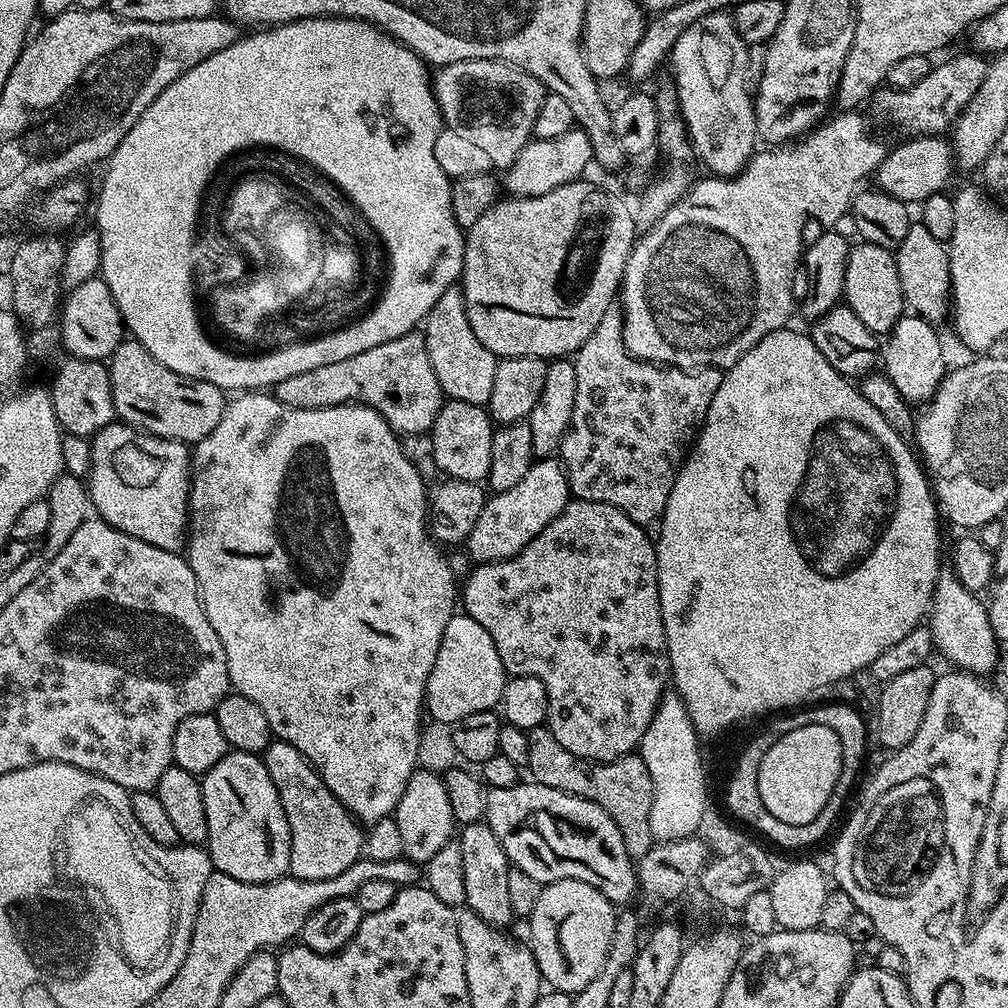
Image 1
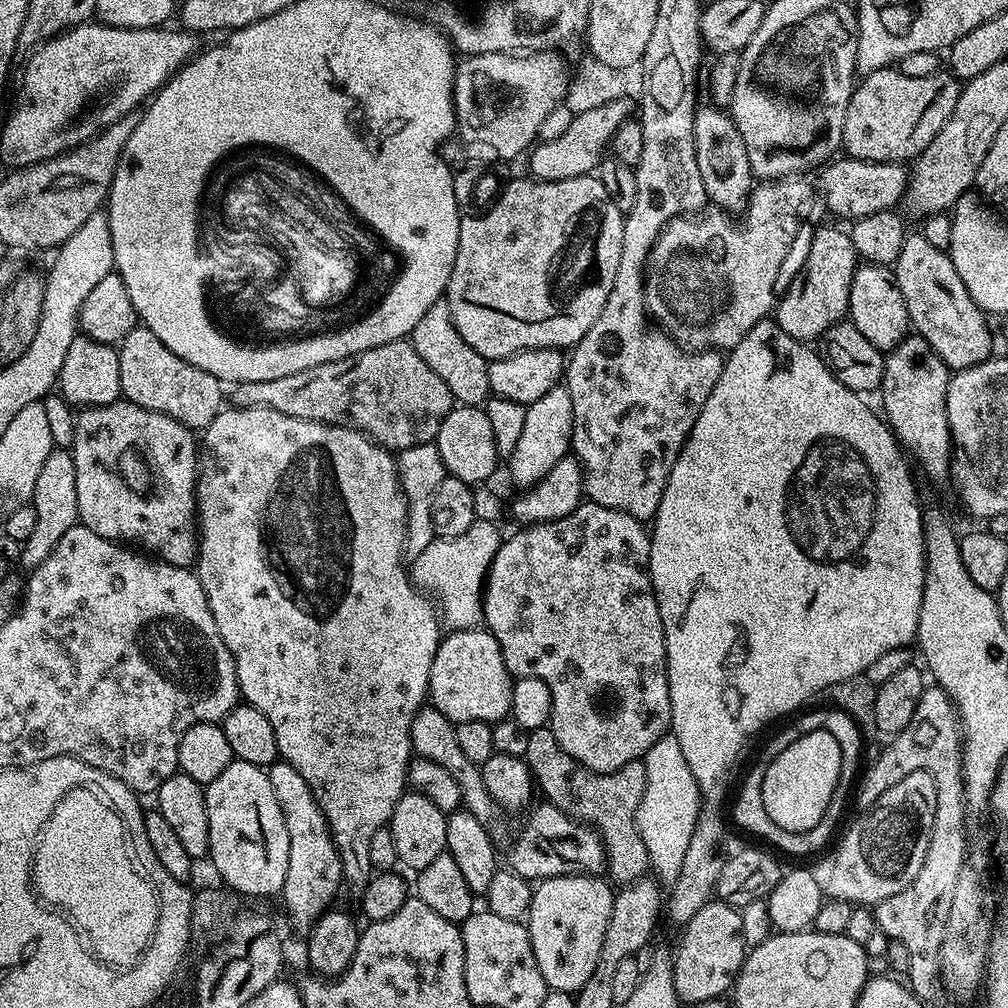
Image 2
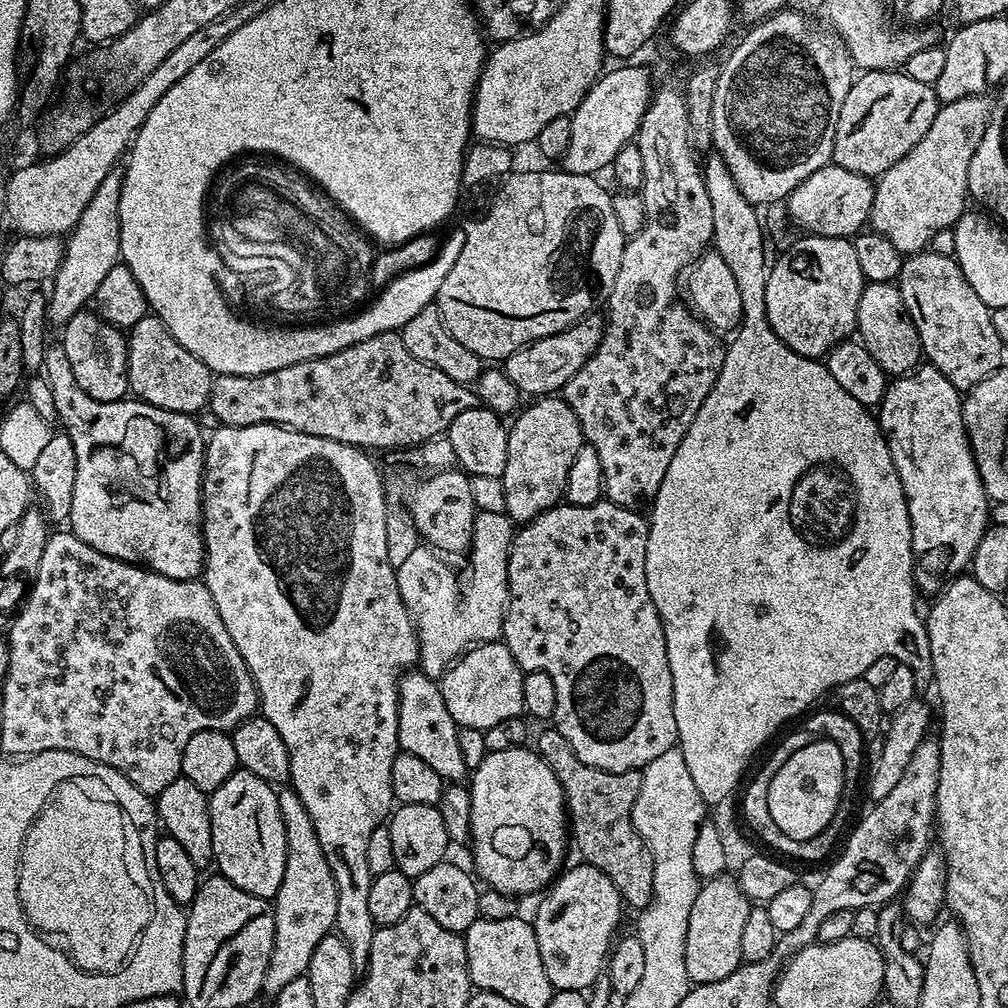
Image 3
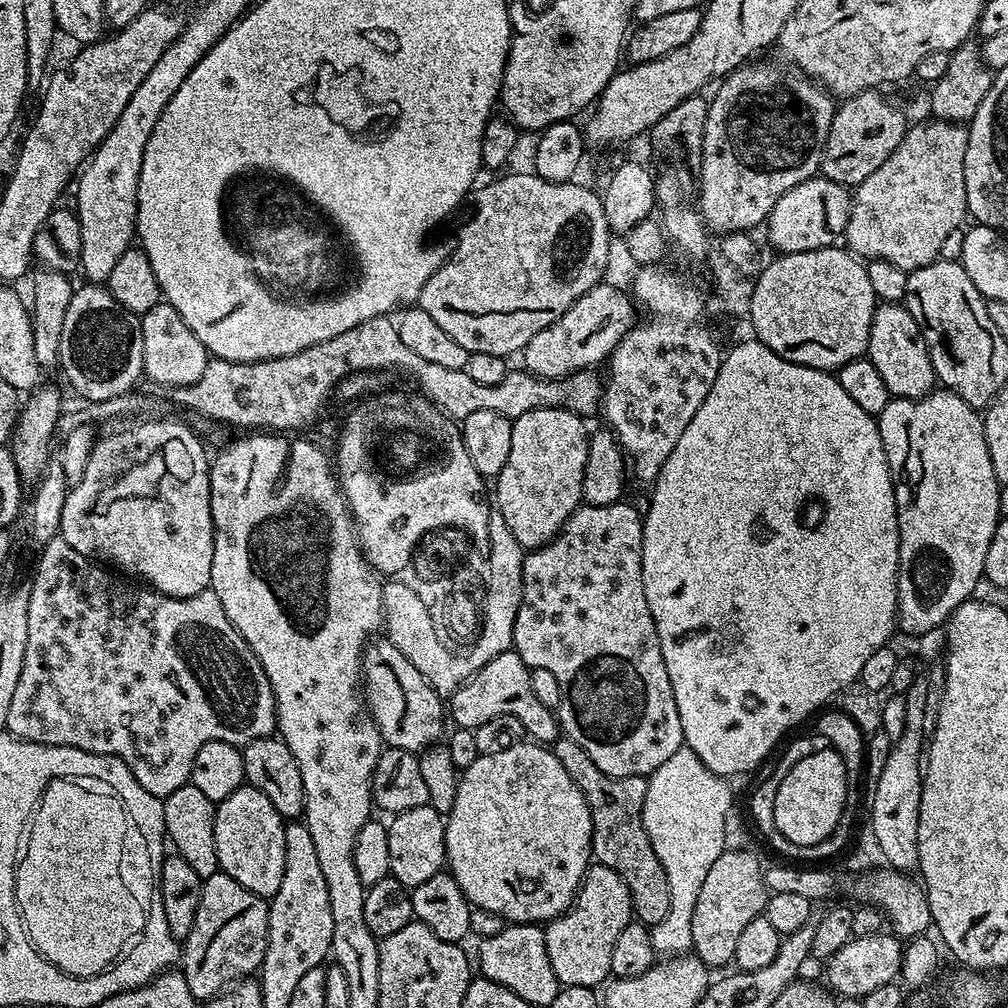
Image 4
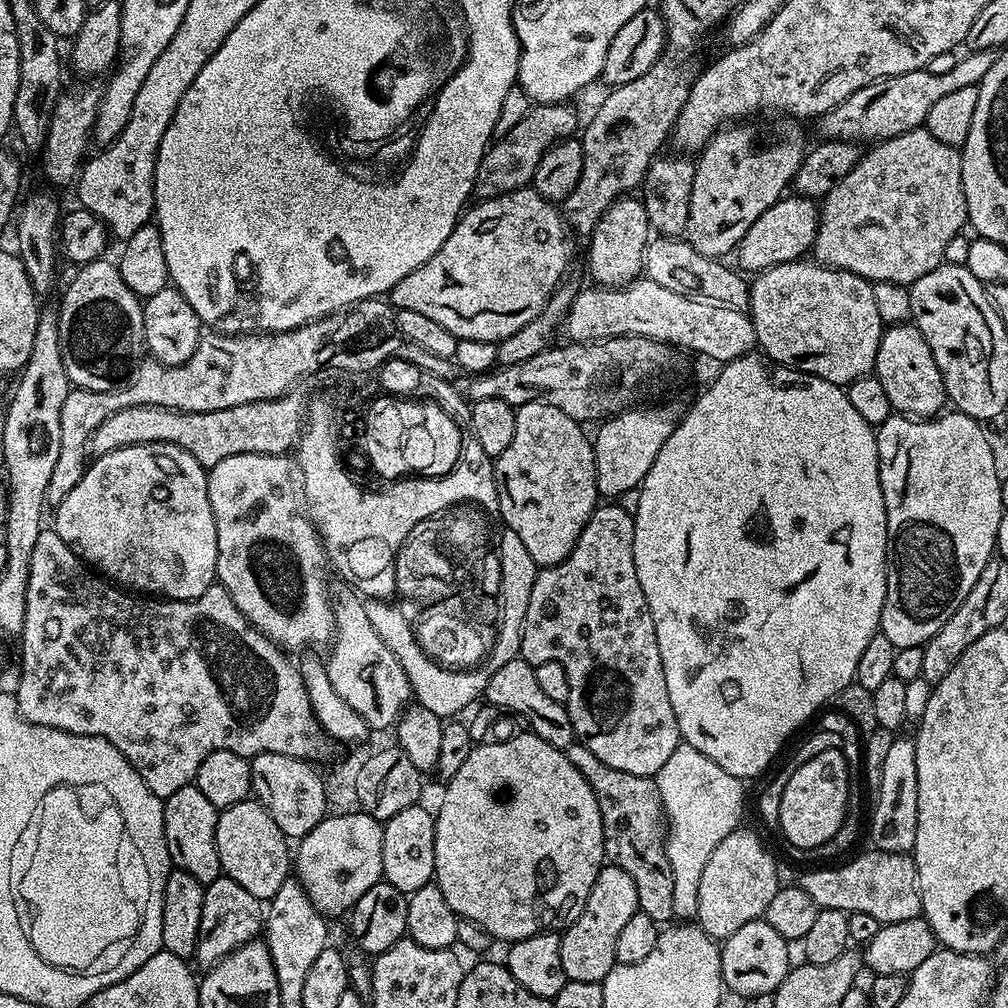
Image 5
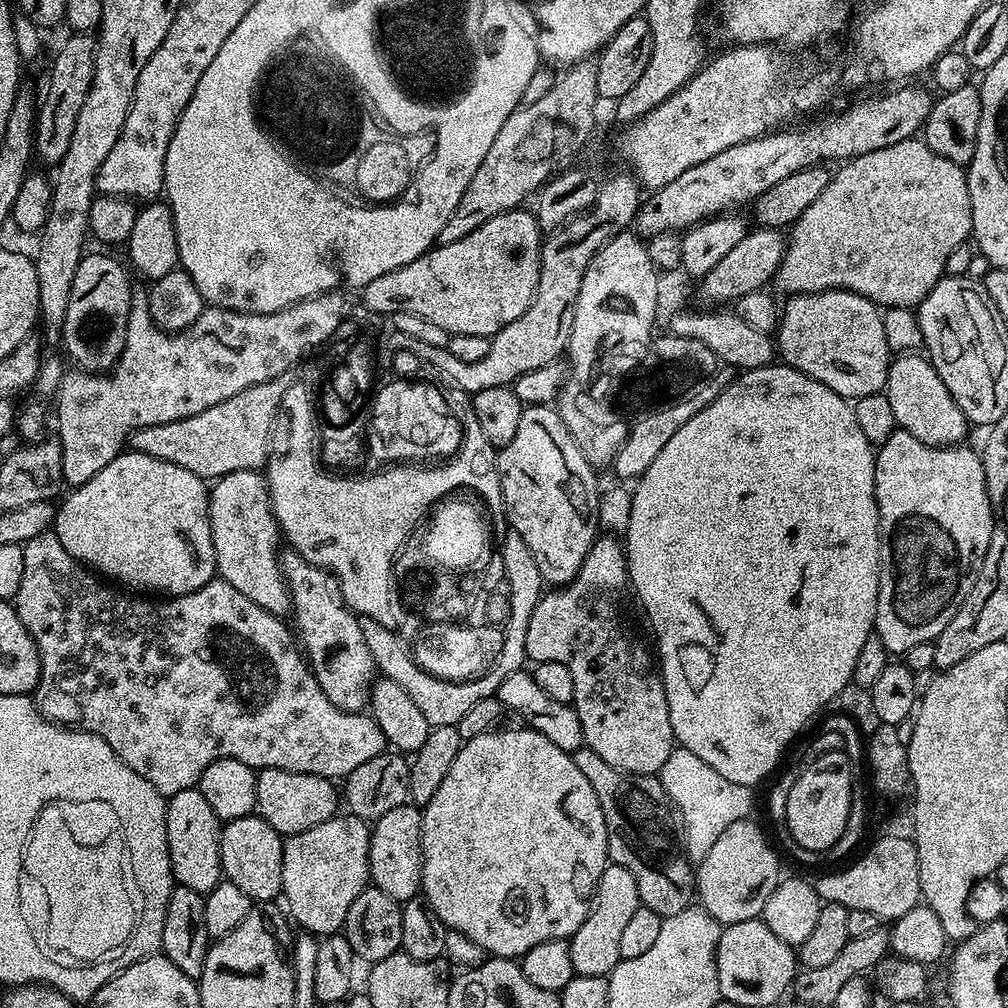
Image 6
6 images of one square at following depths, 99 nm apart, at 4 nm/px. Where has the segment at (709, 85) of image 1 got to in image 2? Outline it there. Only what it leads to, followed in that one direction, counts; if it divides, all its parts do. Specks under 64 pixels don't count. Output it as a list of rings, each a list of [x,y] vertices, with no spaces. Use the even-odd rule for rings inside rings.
[[[700,106],[696,109],[694,146],[698,170],[702,173],[702,186],[706,186],[709,201],[717,209],[729,214],[740,214],[748,206],[754,177],[750,160],[746,158],[746,146],[742,146],[742,134],[738,134],[738,126],[734,126],[731,115],[723,107],[720,108]]]

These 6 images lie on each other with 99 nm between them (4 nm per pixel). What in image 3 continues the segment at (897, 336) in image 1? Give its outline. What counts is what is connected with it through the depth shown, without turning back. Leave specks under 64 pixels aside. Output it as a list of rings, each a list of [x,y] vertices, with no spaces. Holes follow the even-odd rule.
[[[927,362],[921,363],[913,372],[897,376],[889,383],[878,405],[878,419],[888,437],[890,458],[894,458],[898,478],[902,478],[902,490],[910,510],[912,577],[921,593],[939,594],[971,565],[974,550],[978,550],[978,542],[982,542],[982,534],[990,523],[990,501],[978,474],[968,431],[964,429],[961,389],[955,388],[942,370]]]

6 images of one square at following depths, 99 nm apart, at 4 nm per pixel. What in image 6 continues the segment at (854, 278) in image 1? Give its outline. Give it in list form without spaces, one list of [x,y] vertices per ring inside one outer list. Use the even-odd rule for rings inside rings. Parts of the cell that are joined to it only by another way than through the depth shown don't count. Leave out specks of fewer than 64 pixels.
[[[900,354],[889,363],[886,395],[890,410],[894,410],[897,429],[914,434],[918,442],[926,442],[935,448],[956,446],[970,431],[970,425],[958,402],[946,390],[946,382],[934,370],[932,361],[924,354]]]

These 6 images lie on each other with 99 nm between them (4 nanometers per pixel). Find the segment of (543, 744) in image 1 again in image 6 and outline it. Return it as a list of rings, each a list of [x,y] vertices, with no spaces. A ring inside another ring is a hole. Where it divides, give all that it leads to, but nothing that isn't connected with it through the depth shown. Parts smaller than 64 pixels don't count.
[[[587,746],[571,753],[572,761],[582,770],[586,782],[598,794],[598,806],[602,806],[602,818],[606,818],[606,834],[608,835],[608,858],[611,863],[626,866],[630,874],[634,874],[634,882],[638,882],[638,894],[643,907],[654,910],[661,918],[682,914],[693,903],[696,878],[693,861],[688,859],[685,845],[682,843],[682,821],[680,813],[672,799],[666,794],[662,782],[656,776],[623,772],[603,758],[598,758],[594,750]]]

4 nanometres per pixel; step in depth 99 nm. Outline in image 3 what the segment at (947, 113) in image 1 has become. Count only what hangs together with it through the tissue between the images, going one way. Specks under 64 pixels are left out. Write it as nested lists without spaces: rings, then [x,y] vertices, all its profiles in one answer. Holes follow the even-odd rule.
[[[868,70],[857,75],[846,102],[842,102],[842,114],[838,114],[831,163],[842,166],[842,170],[854,170],[854,174],[878,178],[926,138],[940,105],[933,85],[918,82],[902,70]]]

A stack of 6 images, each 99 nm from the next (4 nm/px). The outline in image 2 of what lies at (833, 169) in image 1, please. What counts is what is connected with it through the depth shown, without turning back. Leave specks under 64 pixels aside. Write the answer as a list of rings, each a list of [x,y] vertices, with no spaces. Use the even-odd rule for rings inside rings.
[[[760,182],[753,187],[752,195],[748,198],[748,206],[742,213],[744,221],[741,224],[732,224],[733,217],[723,210],[701,211],[699,214],[685,214],[677,216],[662,230],[662,234],[656,239],[652,252],[648,255],[648,267],[644,269],[644,306],[649,313],[661,312],[664,315],[663,331],[667,332],[673,340],[682,348],[689,350],[730,350],[759,320],[765,319],[775,309],[778,303],[778,291],[776,292],[776,279],[784,268],[784,259],[796,240],[796,231],[800,228],[800,208],[808,204],[808,188],[800,182]]]

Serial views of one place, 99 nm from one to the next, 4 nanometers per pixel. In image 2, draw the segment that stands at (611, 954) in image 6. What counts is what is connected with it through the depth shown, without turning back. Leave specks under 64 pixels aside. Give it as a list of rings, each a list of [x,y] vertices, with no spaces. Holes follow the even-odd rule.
[[[550,876],[547,880],[541,880],[535,885],[532,893],[532,905],[526,917],[526,927],[530,934],[530,942],[534,946],[534,958],[538,958],[538,970],[542,970],[542,978],[546,978],[551,991],[575,994],[582,986],[586,986],[590,974],[594,974],[594,966],[598,966],[598,954],[602,954],[602,938],[606,938],[606,926],[610,922],[613,895],[613,885],[600,876]]]

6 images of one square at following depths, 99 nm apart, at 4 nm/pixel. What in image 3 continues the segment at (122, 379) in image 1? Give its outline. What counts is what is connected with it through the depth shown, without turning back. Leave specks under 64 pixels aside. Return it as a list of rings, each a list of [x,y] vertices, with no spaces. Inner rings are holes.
[[[144,316],[130,329],[127,338],[128,386],[135,399],[171,412],[197,414],[208,408],[214,373],[174,339],[161,317]]]

